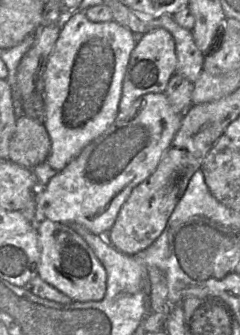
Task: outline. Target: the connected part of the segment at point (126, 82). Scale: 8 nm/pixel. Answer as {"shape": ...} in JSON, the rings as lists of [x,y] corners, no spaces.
{"shape":[[[156,28],[141,36],[131,52],[122,84],[119,112],[129,110],[132,103],[148,93],[164,93],[173,74],[176,73],[177,56],[172,34],[164,28]]]}

